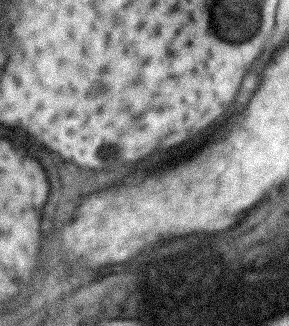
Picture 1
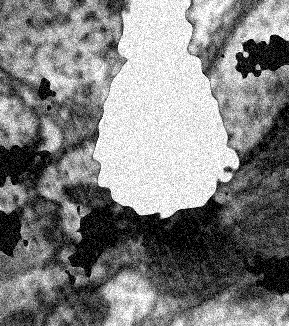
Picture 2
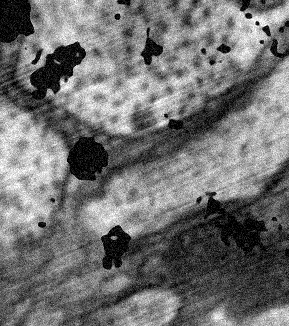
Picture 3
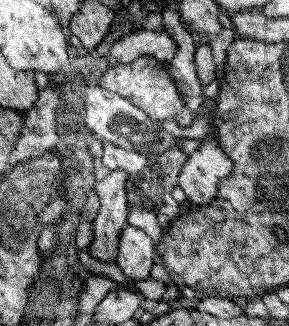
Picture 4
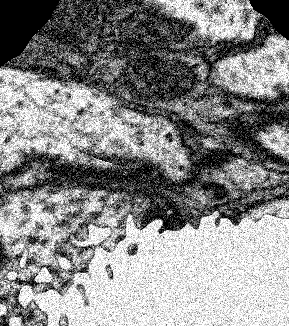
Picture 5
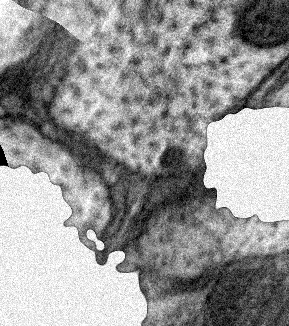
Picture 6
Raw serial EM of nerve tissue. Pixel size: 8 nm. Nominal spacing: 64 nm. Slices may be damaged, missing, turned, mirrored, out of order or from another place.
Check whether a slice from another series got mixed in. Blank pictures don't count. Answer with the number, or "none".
4

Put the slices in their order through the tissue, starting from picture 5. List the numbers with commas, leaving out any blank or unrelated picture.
5, 6, 1, 3, 2

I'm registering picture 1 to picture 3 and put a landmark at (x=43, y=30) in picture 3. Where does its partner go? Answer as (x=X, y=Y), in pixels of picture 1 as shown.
(x=23, y=60)

